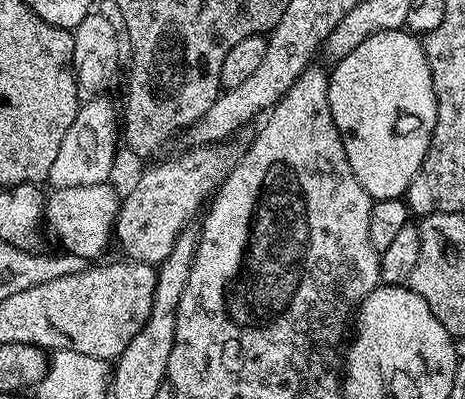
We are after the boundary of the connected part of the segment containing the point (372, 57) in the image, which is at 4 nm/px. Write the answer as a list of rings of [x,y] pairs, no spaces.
[[[391,29],[390,31],[370,35],[370,39],[358,43],[358,47],[354,47],[354,51],[350,51],[350,55],[346,55],[341,61],[335,62],[328,79],[328,98],[330,99],[330,111],[334,115],[334,123],[338,127],[340,138],[344,141],[346,159],[350,163],[358,183],[362,183],[362,187],[373,201],[394,199],[395,197],[403,198],[407,194],[414,175],[418,175],[418,167],[422,167],[422,159],[426,159],[426,151],[432,146],[432,132],[436,126],[434,83],[432,82],[430,67],[424,54],[421,38],[404,29]]]

